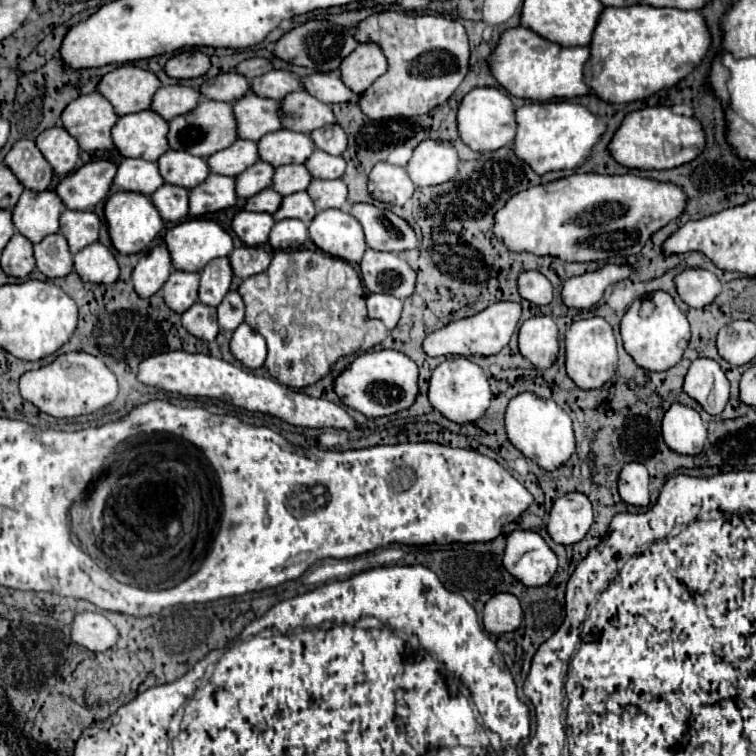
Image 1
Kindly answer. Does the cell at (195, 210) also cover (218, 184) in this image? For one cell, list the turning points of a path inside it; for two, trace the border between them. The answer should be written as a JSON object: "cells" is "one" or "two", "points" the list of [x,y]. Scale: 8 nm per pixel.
{"cells":"one","points":[[202,187]]}

